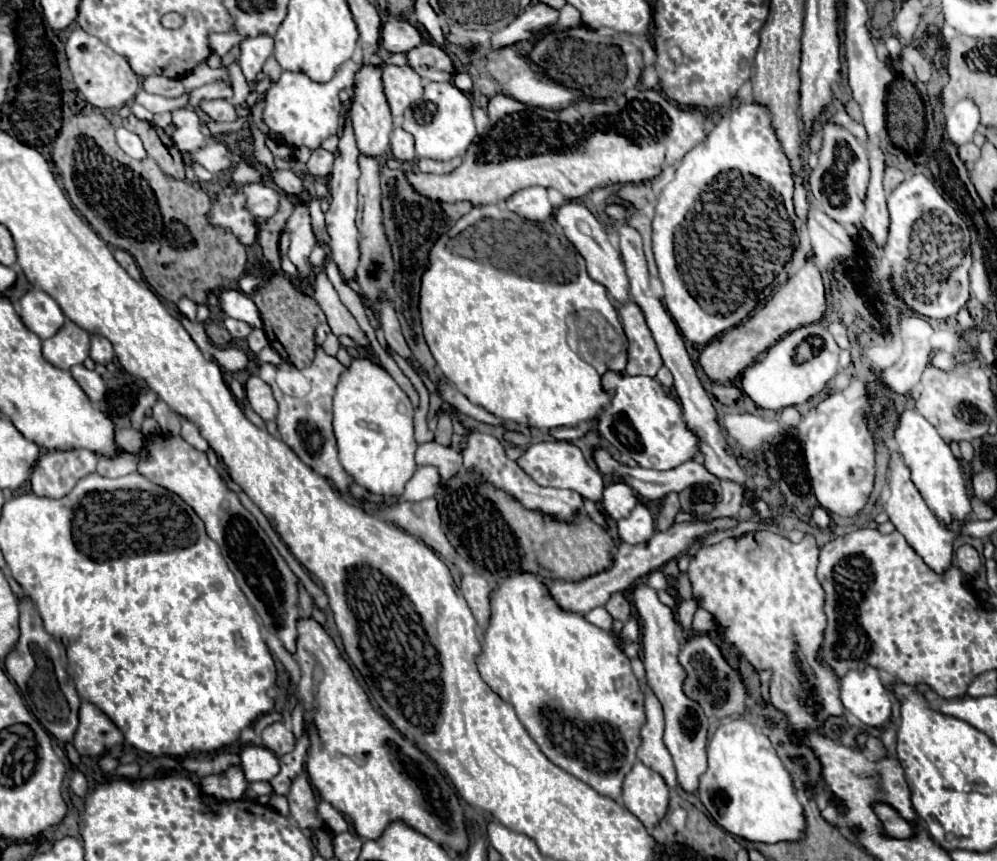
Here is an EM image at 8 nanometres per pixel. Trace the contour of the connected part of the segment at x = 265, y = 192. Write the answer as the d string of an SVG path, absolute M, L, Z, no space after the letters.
M248 185L248 209L256 213L256 217L270 219L278 211L280 193L270 185Z

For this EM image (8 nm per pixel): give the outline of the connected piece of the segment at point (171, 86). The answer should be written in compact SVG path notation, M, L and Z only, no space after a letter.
M146 77L144 79L144 91L148 93L160 93L164 97L180 97L186 89L180 81L172 81L168 77Z

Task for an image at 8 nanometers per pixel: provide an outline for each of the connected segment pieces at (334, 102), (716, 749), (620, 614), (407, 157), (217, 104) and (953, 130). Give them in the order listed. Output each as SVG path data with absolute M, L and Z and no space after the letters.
M346 61L336 75L327 83L316 83L304 73L288 73L284 71L280 81L274 83L266 93L266 107L264 107L264 123L270 127L270 133L276 137L284 137L284 141L292 147L310 147L318 149L324 139L330 135L338 135L340 129L340 115L342 103L339 93L344 88L352 86L356 63Z
M742 717L724 721L712 735L708 745L708 771L704 773L704 777L700 777L698 799L704 803L710 817L722 829L748 841L762 841L762 843L796 841L800 839L800 833L804 833L802 805L796 799L796 791L792 787L792 779L786 767L778 759L770 739Z
M614 593L610 597L610 601L606 603L606 611L612 615L612 619L618 619L622 623L630 621L630 615L632 615L630 603L628 603L628 599L622 593Z
M396 127L392 131L390 143L392 143L392 153L394 153L396 159L400 159L400 161L414 161L416 159L412 135L406 133L402 127Z
M216 99L216 101L202 101L200 109L204 109L214 121L234 121L238 115L236 115L236 109L232 103L224 101L224 99Z
M970 97L958 101L946 113L946 133L950 141L956 145L964 145L972 141L978 125L980 125L980 111Z

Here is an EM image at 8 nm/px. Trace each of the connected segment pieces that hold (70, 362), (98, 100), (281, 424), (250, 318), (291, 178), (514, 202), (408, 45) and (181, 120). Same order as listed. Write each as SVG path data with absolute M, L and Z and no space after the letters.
M66 321L54 337L42 341L42 353L54 367L70 369L88 357L88 345L88 333L76 323Z
M76 27L66 41L66 55L68 55L68 65L72 71L74 83L88 103L92 103L98 109L116 109L134 101L140 89L138 75L130 69L128 61L122 55L118 55L98 37Z
M322 347L316 349L316 357L312 361L310 367L302 369L302 377L308 379L310 383L310 391L304 397L290 397L286 395L280 387L278 387L278 373L280 371L292 371L294 367L288 363L282 363L280 367L274 365L260 365L260 377L272 387L274 397L278 401L278 431L282 441L308 465L312 467L316 473L320 473L322 477L326 477L332 485L336 483L336 479L342 479L342 475L338 477L338 445L334 439L334 431L332 431L332 397L336 391L336 385L340 381L340 375L346 371L346 367L342 363L338 363L336 357L330 357L322 351Z
M226 289L226 315L234 317L238 321L248 323L252 329L262 329L262 315L258 311L258 307L254 305L254 301L234 289Z
M274 171L272 173L274 181L278 187L282 187L288 195L296 195L296 197L302 197L306 193L304 189L304 181L300 175L292 173L292 171Z
M528 187L508 197L506 207L532 221L548 221L554 215L554 207L544 187Z
M390 19L382 27L382 39L380 41L382 41L380 45L388 53L406 53L408 49L414 49L416 45L422 43L422 35L408 21L404 21L404 19Z
M174 109L172 111L172 141L180 151L196 151L200 145L206 145L206 137L200 131L200 117L194 109Z

